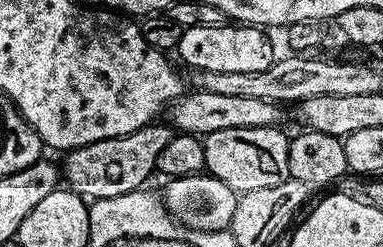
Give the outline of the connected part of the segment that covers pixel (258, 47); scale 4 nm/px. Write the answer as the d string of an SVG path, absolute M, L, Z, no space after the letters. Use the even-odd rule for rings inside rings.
M246 23L226 25L189 25L179 40L177 56L192 70L204 69L218 73L260 73L277 59L277 52L271 46L262 28Z

